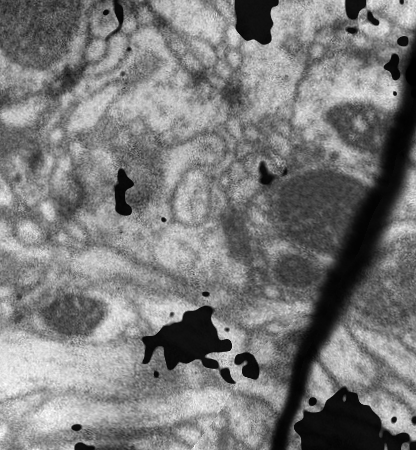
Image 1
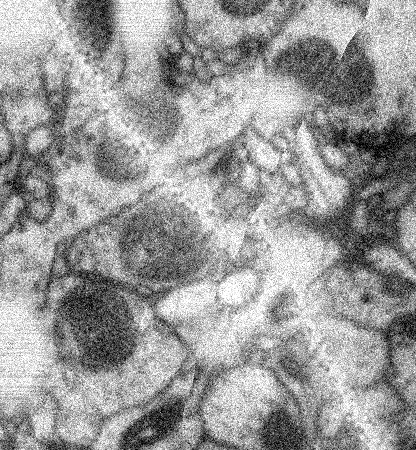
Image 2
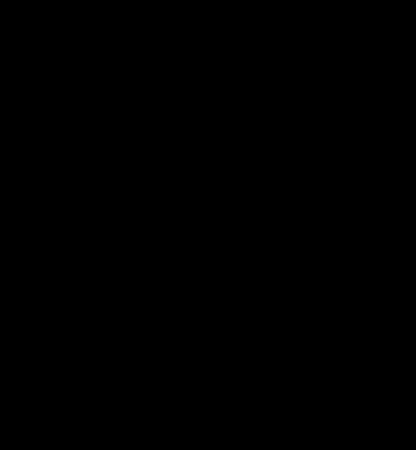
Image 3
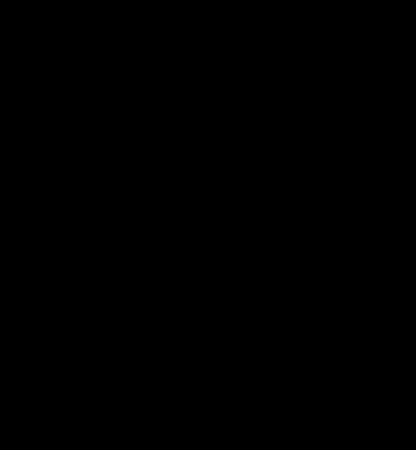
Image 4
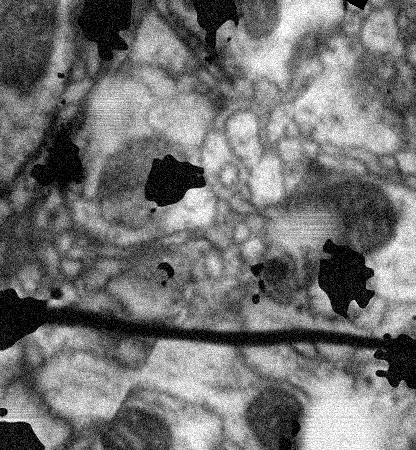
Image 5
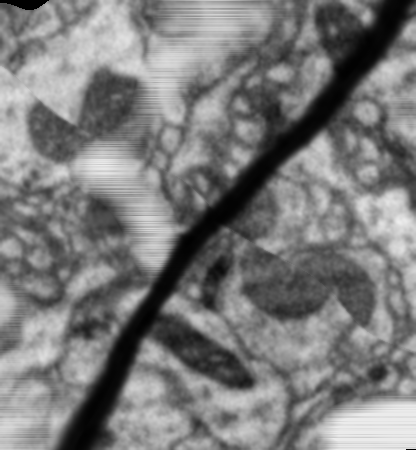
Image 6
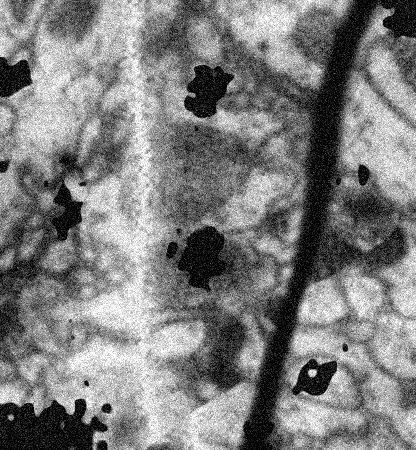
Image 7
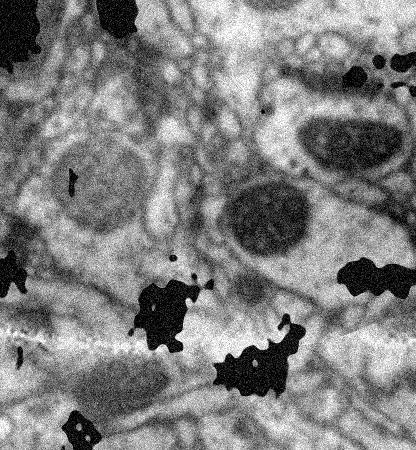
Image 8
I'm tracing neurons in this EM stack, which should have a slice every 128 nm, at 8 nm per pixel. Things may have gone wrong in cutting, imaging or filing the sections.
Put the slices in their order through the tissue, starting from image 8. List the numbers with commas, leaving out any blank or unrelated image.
8, 1, 5, 7, 2, 6

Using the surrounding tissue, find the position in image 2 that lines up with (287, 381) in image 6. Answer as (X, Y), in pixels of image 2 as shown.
(109, 432)

